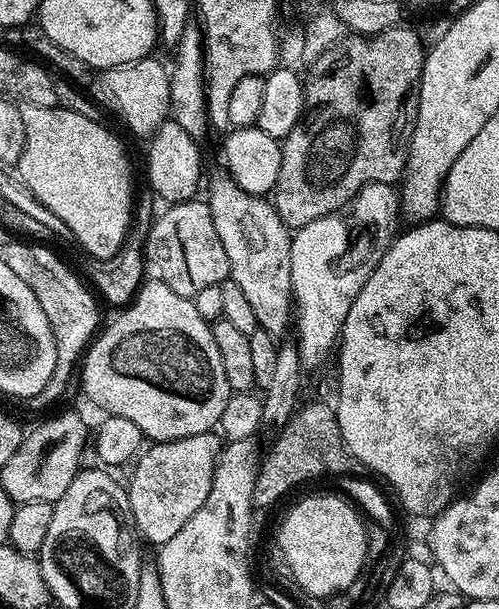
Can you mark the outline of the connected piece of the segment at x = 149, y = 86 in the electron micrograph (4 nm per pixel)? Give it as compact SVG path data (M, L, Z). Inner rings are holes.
M157 56L142 57L132 63L117 65L101 74L102 85L114 100L122 121L138 137L149 139L171 116L170 69L157 61Z

